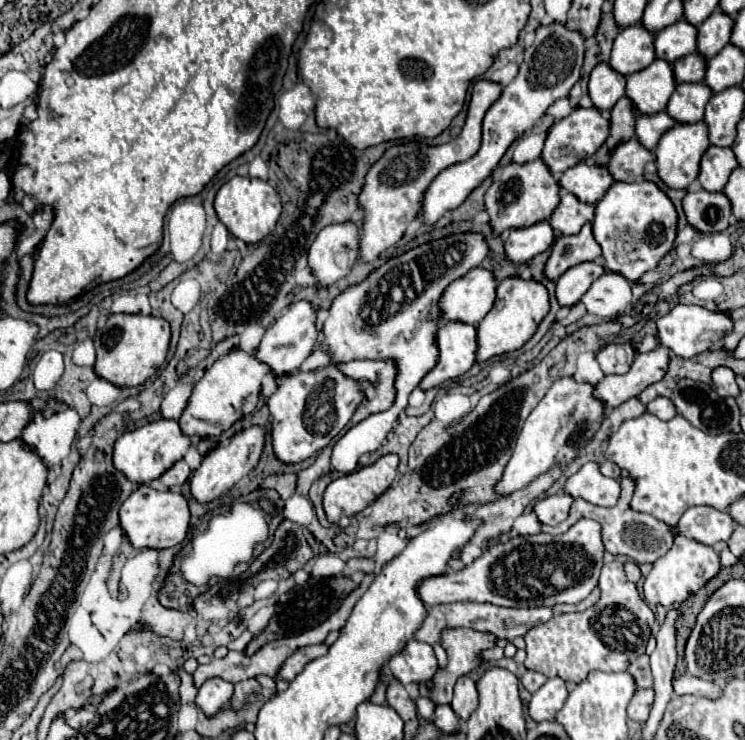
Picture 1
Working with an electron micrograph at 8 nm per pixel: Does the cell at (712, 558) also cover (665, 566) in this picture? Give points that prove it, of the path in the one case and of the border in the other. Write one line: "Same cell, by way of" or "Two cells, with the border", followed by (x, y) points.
Same cell, by way of (712, 556)

